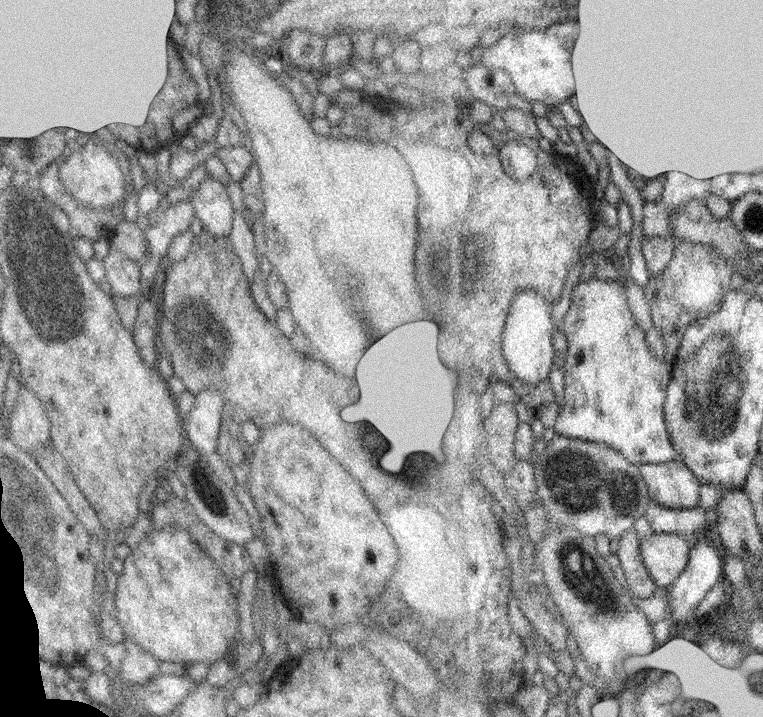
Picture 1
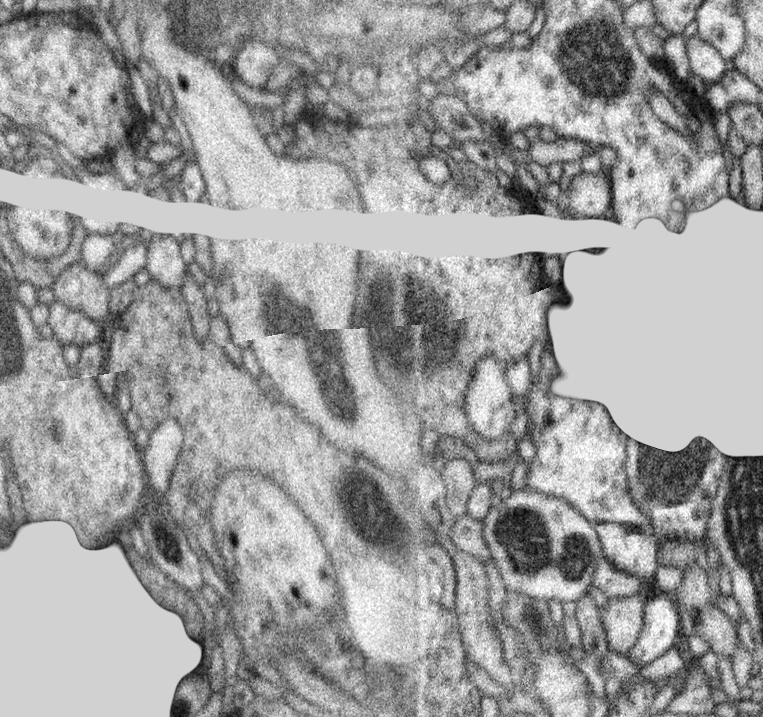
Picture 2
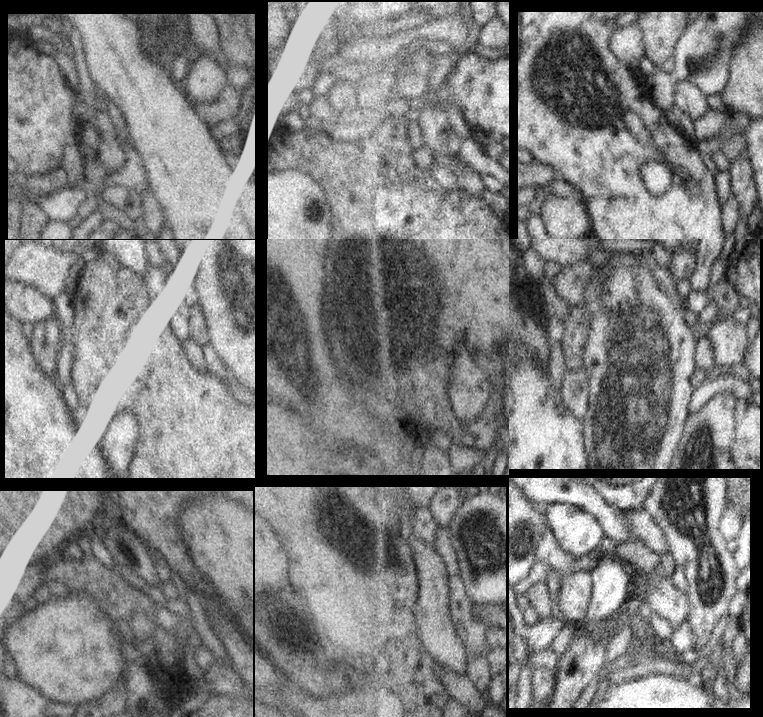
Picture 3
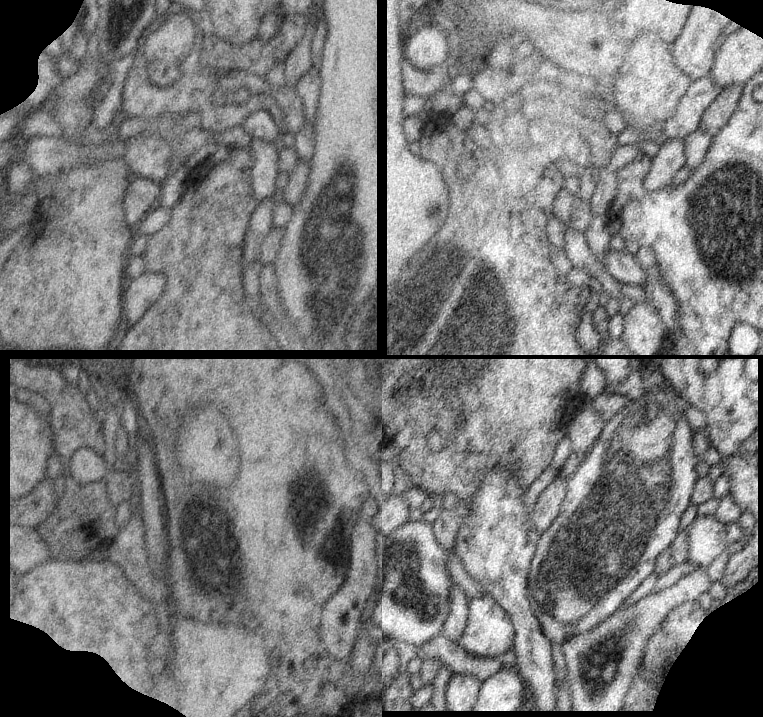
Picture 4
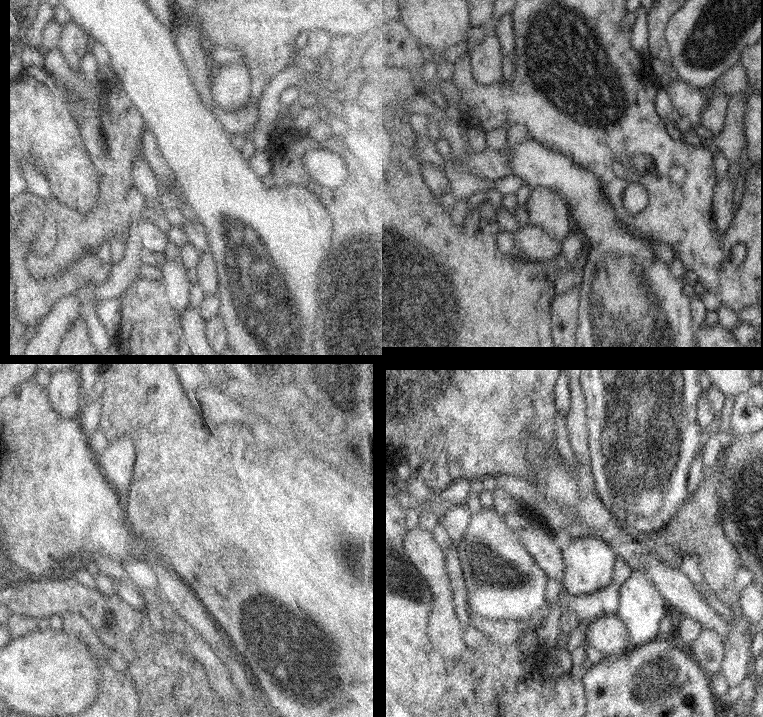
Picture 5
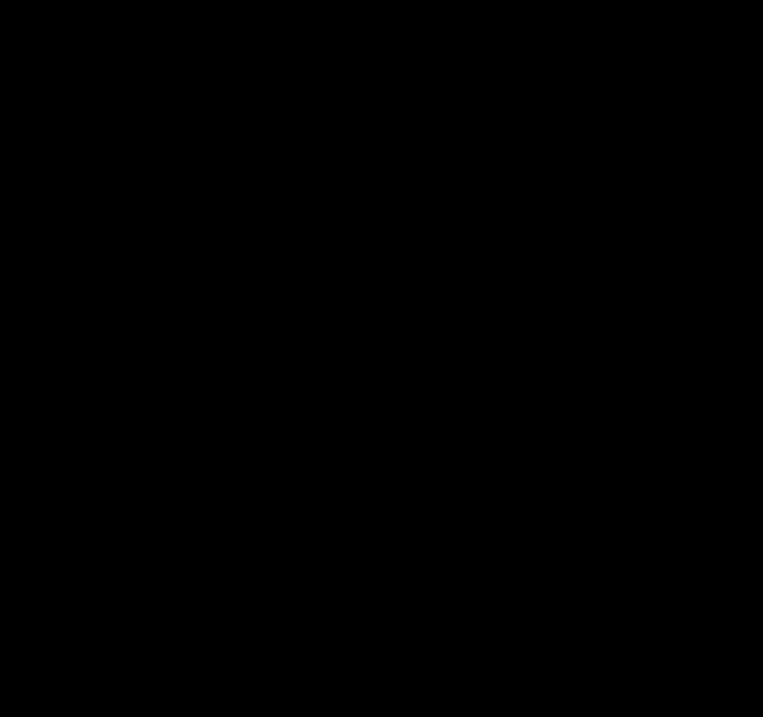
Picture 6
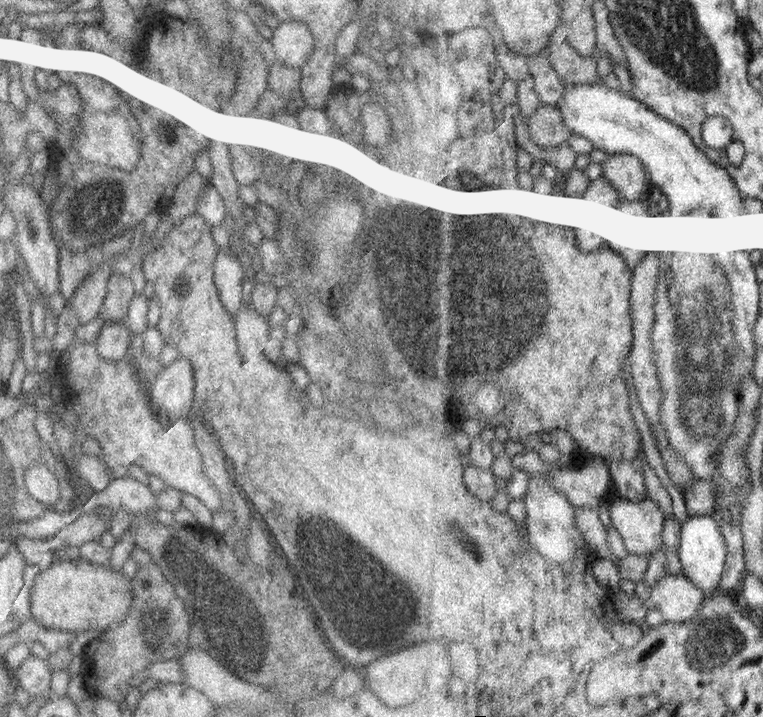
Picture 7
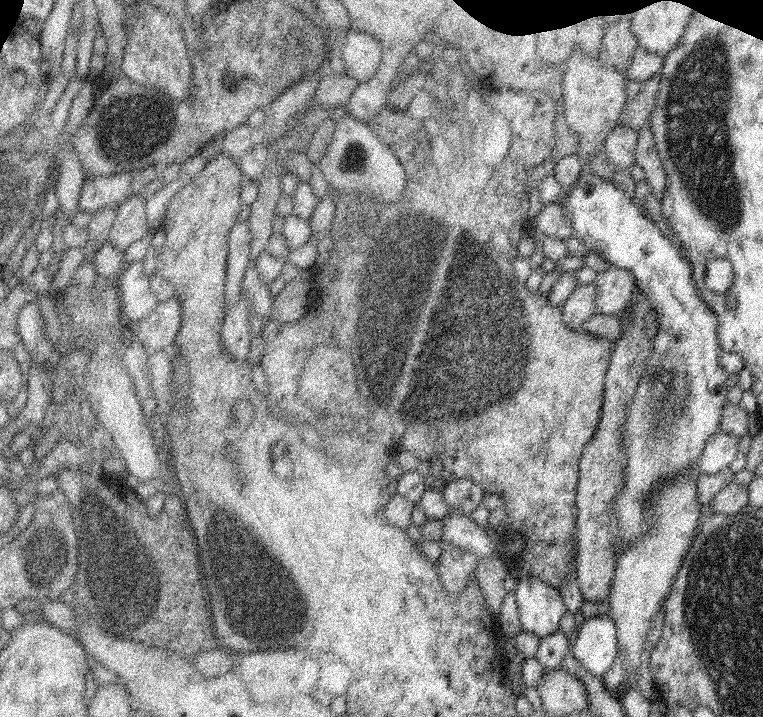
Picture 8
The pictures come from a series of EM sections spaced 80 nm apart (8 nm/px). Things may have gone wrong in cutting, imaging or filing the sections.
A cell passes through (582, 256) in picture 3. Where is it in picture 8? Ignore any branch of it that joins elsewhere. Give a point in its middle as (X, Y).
(582, 307)

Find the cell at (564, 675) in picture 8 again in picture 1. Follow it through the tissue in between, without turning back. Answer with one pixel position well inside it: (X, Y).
(667, 556)

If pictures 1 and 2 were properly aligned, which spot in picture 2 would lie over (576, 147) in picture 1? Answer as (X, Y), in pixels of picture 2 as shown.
(528, 178)

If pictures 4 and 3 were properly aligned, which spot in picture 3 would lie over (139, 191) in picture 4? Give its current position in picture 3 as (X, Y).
(41, 337)

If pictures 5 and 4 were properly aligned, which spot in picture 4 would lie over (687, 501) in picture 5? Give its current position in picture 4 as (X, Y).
(604, 625)

